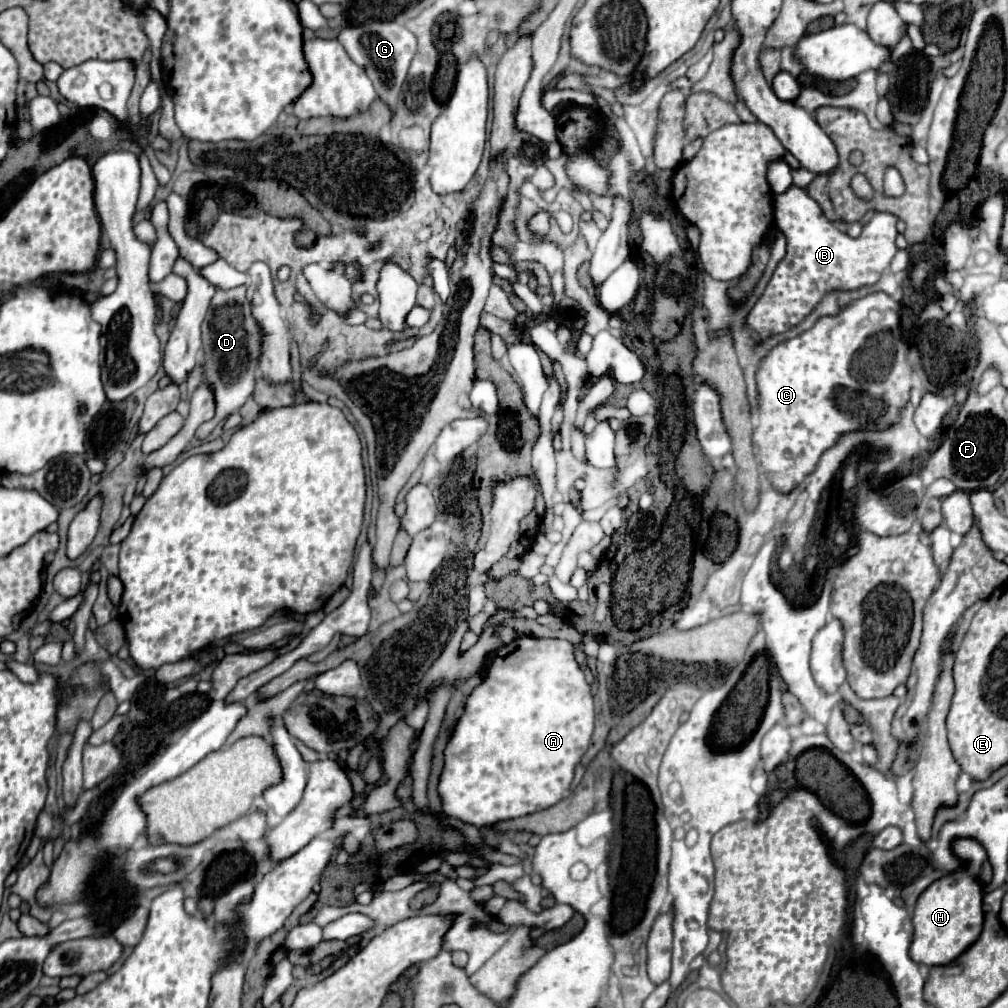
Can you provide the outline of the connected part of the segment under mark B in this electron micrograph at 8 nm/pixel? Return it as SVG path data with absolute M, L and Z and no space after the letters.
M796 185L774 195L774 223L786 235L788 251L748 315L748 329L756 331L760 337L778 335L798 325L828 291L848 291L862 285L874 285L898 251L894 243L898 235L898 217L894 213L876 211L862 227L860 237L852 239L826 219L820 205L806 189Z

